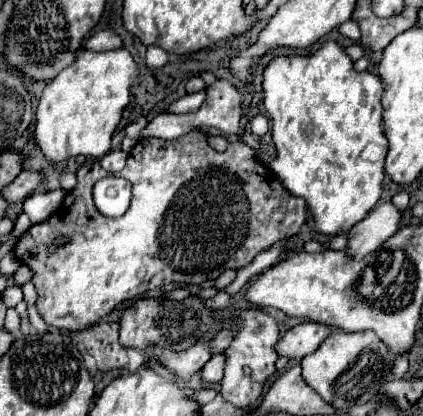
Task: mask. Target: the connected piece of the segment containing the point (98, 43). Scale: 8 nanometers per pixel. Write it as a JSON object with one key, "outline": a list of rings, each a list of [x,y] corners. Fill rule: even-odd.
{"outline":[[[101,30],[97,34],[93,34],[87,42],[85,42],[85,48],[87,50],[93,50],[93,52],[105,52],[105,50],[115,50],[115,48],[121,48],[121,38],[111,32],[111,30]]]}

